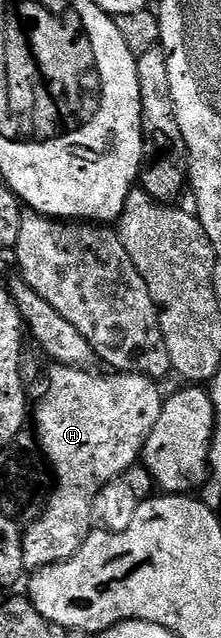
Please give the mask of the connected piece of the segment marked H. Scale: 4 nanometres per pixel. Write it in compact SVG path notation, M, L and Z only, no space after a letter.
M53 366L49 372L49 389L45 392L45 397L37 404L37 432L35 431L35 439L44 452L46 461L51 469L52 479L55 481L55 487L52 489L51 495L46 503L45 511L41 513L38 520L29 525L25 530L23 538L23 566L26 573L32 574L38 572L40 568L46 568L52 564L63 562L67 558L71 558L83 546L83 542L89 537L91 525L94 523L93 503L95 502L95 494L99 494L99 490L103 490L103 486L107 486L107 482L111 482L111 478L115 478L119 474L123 474L128 468L134 467L141 459L141 451L147 442L147 438L151 434L151 430L155 426L155 422L159 422L159 414L161 413L161 405L163 403L163 392L160 392L158 381L140 376L134 372L114 371L113 376L100 376L100 371L86 370L84 368L68 368L66 366Z

